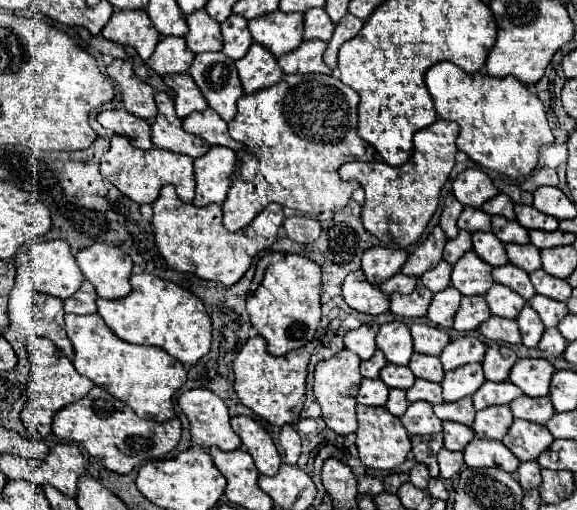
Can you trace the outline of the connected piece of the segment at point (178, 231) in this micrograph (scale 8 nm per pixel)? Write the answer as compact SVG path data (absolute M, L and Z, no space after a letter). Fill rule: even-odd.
M165 184L159 192L159 198L153 202L153 226L155 242L163 258L173 270L197 274L203 280L221 282L225 286L235 284L249 270L251 260L257 252L269 248L277 240L279 226L283 224L283 206L269 204L247 228L239 232L229 232L221 222L221 206L193 206L175 194L173 184Z

